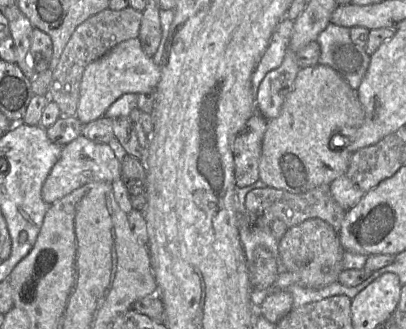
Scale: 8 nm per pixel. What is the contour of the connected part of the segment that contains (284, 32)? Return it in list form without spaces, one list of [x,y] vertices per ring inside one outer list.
[[[284,18],[275,28],[267,49],[261,56],[252,77],[252,93],[256,97],[260,83],[265,75],[278,68],[284,60],[290,38],[292,35],[293,21]]]

